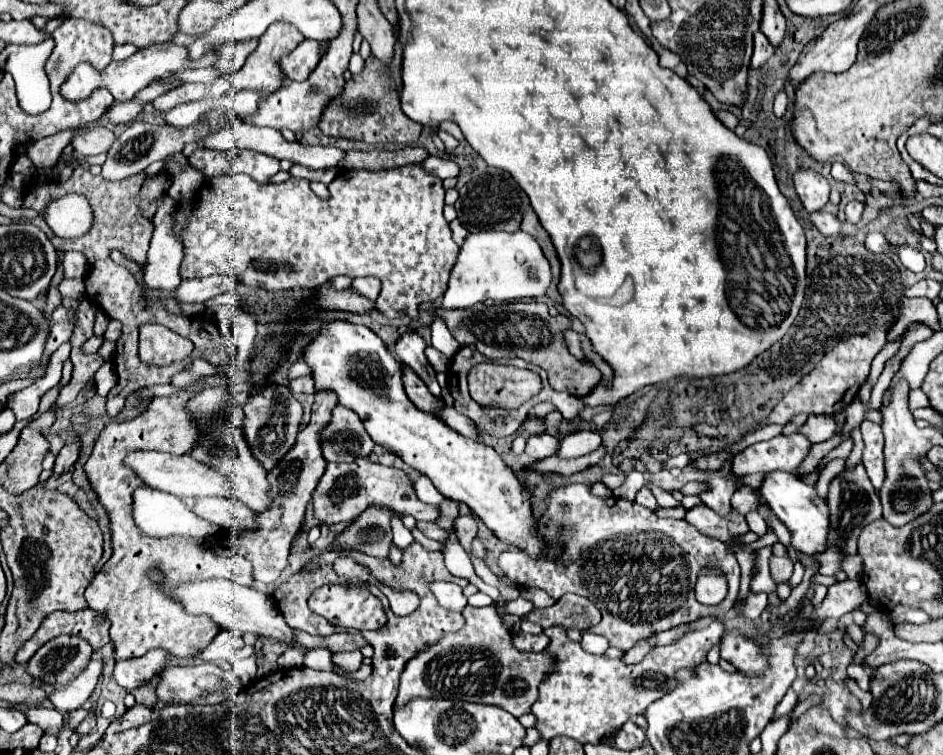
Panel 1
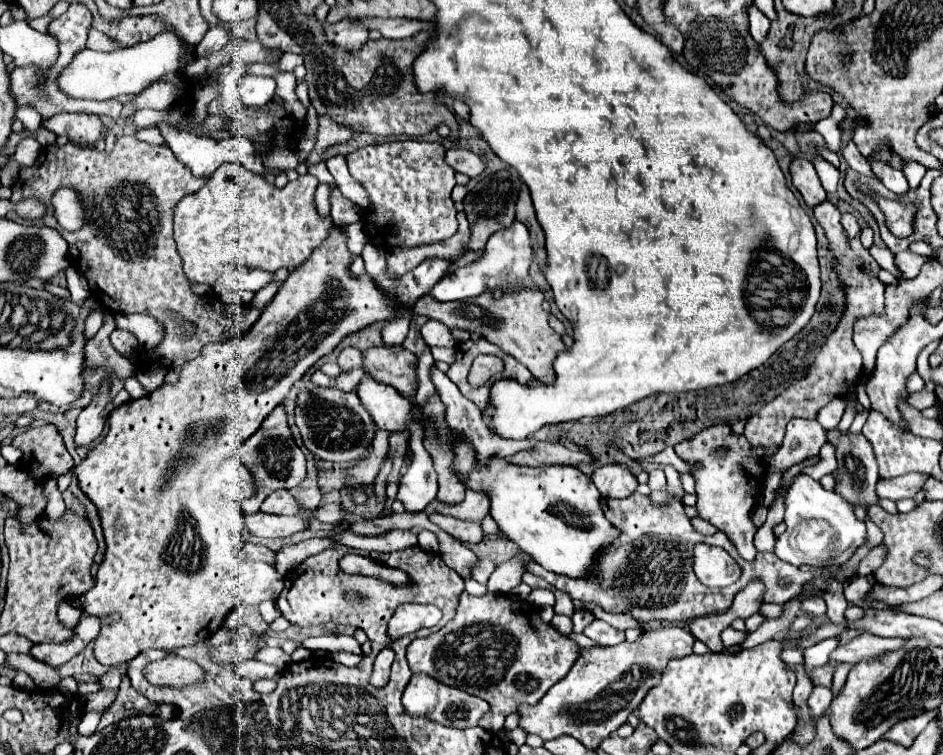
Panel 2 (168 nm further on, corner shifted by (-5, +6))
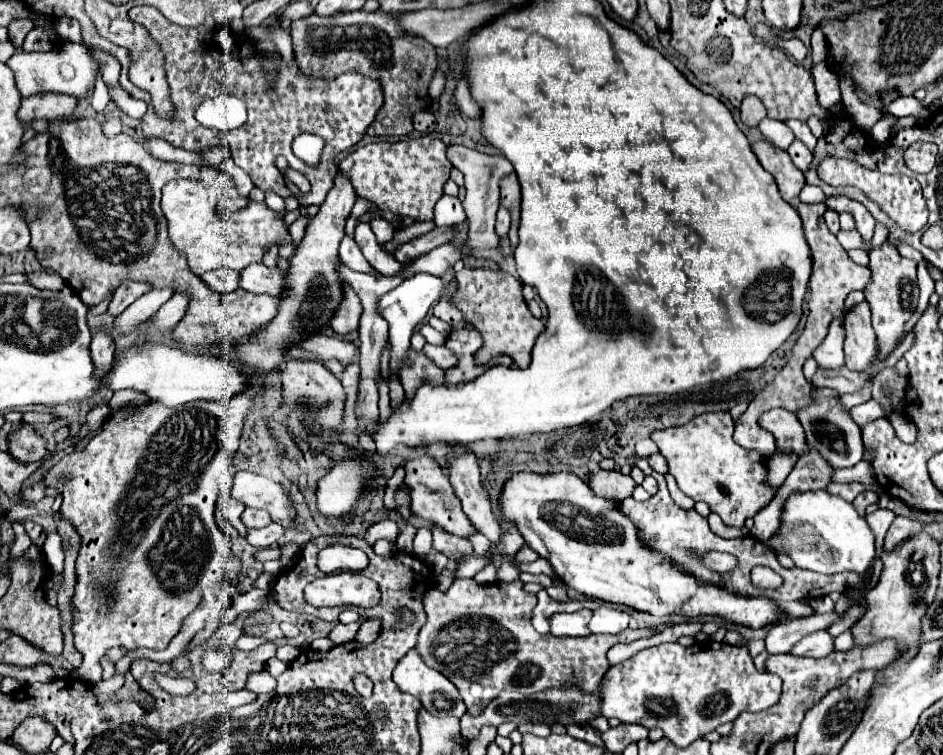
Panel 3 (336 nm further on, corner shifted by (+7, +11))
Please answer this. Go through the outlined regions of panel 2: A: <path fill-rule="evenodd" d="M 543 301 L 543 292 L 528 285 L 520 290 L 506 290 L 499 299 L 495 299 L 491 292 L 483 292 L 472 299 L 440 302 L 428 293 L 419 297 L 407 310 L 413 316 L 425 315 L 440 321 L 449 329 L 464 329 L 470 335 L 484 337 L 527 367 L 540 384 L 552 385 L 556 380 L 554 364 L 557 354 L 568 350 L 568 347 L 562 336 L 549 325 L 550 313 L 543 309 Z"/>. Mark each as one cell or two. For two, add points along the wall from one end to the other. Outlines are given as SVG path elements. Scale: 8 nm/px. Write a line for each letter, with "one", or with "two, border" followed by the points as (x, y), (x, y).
A: one

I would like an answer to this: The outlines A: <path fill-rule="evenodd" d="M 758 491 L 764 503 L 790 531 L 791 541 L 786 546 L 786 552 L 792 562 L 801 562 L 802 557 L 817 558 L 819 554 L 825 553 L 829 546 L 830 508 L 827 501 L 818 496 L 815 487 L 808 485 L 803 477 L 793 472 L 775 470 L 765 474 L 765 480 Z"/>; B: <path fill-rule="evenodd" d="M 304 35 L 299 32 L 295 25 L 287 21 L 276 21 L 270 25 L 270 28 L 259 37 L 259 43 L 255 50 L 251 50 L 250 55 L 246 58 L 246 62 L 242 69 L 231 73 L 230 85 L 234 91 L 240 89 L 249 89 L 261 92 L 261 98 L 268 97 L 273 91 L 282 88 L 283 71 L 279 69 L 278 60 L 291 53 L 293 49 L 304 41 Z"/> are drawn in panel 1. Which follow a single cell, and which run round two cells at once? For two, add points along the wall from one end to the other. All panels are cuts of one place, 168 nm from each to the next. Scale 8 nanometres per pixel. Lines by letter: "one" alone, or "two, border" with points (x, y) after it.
A: one
B: one

